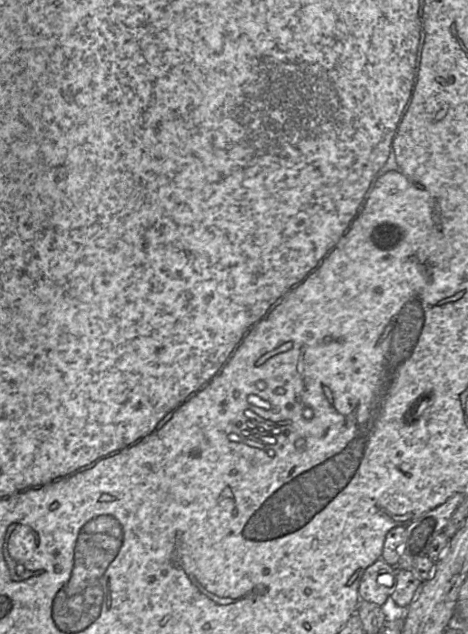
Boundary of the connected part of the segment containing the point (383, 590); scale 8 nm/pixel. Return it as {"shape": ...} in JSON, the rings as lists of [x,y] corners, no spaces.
{"shape":[[[382,558],[369,565],[365,569],[359,584],[360,600],[372,602],[381,607],[387,598],[392,596],[395,586],[386,587],[380,585],[377,578],[382,574],[397,574],[398,570],[396,566],[389,565]]]}

